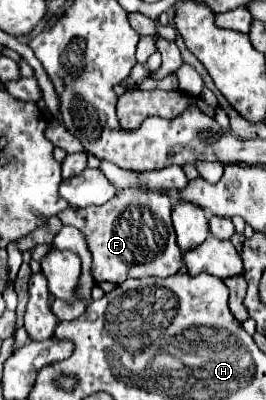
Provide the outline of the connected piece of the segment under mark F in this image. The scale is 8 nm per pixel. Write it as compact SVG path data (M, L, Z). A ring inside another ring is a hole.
M121 190L103 206L89 206L83 210L67 208L59 214L59 218L63 224L75 226L85 234L89 250L93 254L93 278L97 282L107 280L121 284L127 278L167 278L171 274L177 274L183 264L183 254L175 242L171 210L173 204L163 194Z

